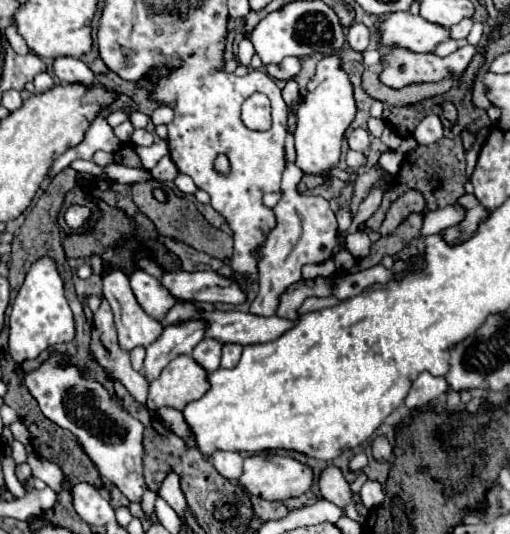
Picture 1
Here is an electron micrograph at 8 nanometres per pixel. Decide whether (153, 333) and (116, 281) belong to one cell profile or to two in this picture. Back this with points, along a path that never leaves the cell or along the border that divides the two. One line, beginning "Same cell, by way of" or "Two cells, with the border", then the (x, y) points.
Same cell, by way of (133, 307)

